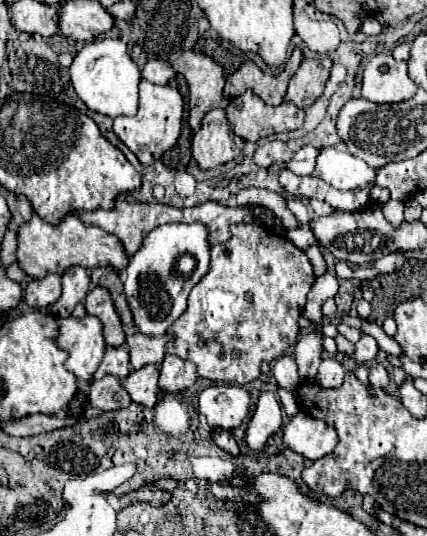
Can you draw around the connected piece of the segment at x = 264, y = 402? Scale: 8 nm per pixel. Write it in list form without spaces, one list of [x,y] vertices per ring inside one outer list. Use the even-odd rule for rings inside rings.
[[[271,391],[261,393],[257,409],[249,421],[249,429],[245,435],[247,447],[255,453],[263,451],[267,445],[267,439],[275,435],[281,429],[281,407],[277,397]]]

